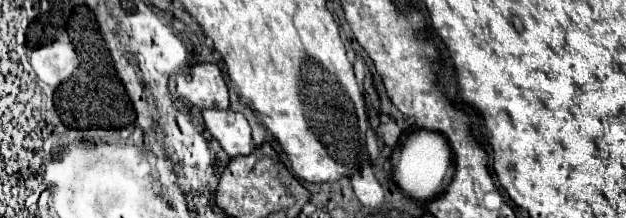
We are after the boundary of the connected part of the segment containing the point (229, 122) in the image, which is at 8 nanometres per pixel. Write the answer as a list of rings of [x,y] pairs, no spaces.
[[[203,108],[201,114],[207,130],[229,156],[241,156],[255,148],[251,138],[251,126],[241,112]]]

